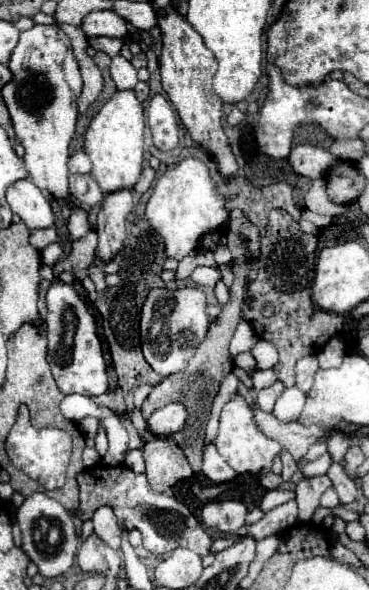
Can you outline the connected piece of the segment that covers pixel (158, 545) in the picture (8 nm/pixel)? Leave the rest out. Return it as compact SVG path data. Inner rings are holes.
M129 467L89 469L79 475L79 487L81 487L81 493L79 493L81 507L79 507L77 517L81 521L91 519L99 507L109 505L113 507L123 527L139 529L143 533L143 547L155 555L171 553L177 547L193 549L201 557L211 553L213 539L199 525L199 521L191 515L191 511L183 503L179 503L175 497L149 489L149 483L145 481L143 473L133 473Z

